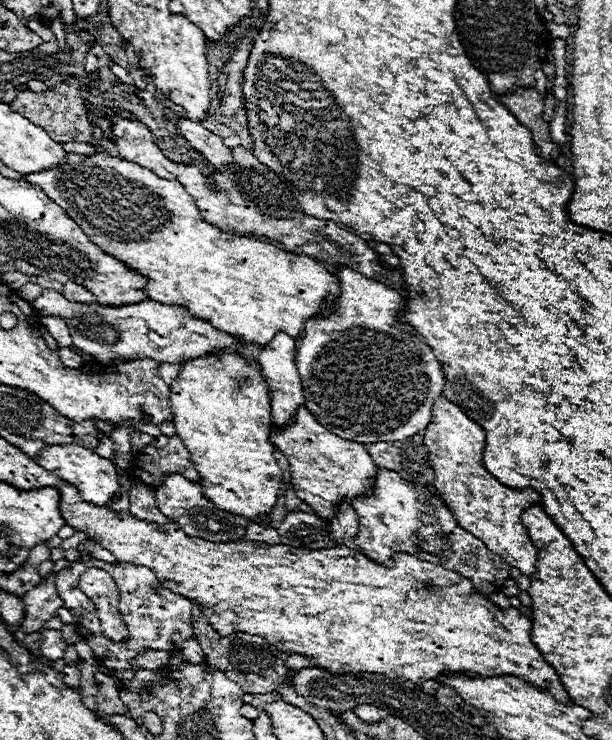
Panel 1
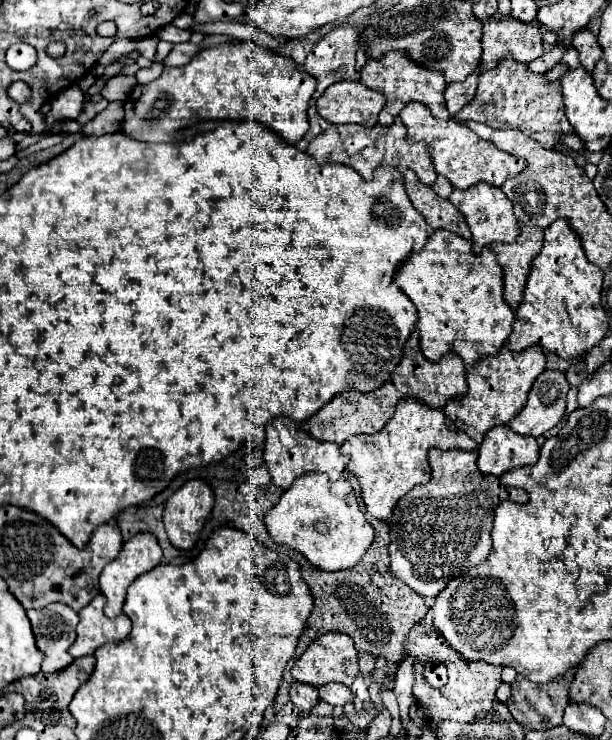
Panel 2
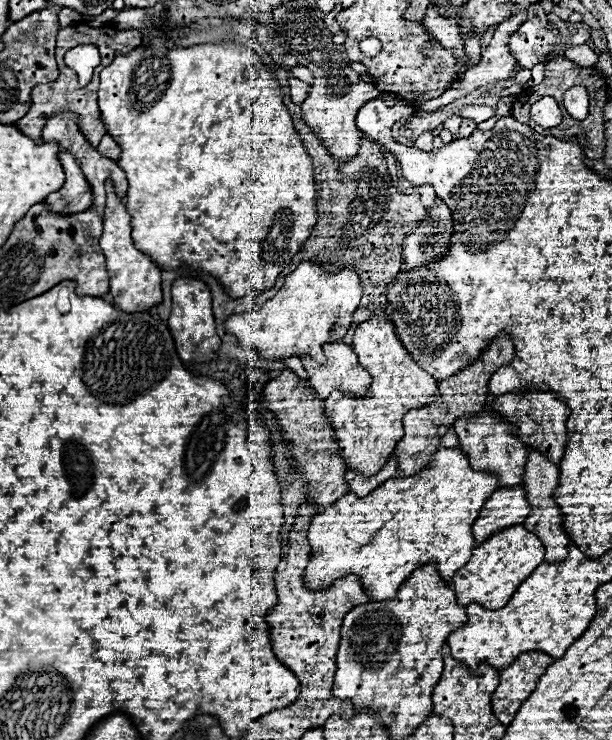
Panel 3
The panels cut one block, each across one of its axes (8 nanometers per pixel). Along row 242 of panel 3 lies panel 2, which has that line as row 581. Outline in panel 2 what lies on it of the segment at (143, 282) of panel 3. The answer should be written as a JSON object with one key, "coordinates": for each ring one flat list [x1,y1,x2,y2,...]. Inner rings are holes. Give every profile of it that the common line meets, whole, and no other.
{"coordinates":[[136,534,124,542,116,560,100,574,100,590,106,596,104,614,116,618,122,612,128,586,140,576,156,568,162,560,162,550,152,534]]}

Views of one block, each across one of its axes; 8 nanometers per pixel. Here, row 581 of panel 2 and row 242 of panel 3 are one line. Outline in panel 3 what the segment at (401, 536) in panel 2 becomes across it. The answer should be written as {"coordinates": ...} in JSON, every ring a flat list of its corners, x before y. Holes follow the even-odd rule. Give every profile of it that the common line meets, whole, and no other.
{"coordinates":[[436,198,426,210,426,218,404,238,404,272,438,262,450,250,452,232,452,212,444,200]]}

